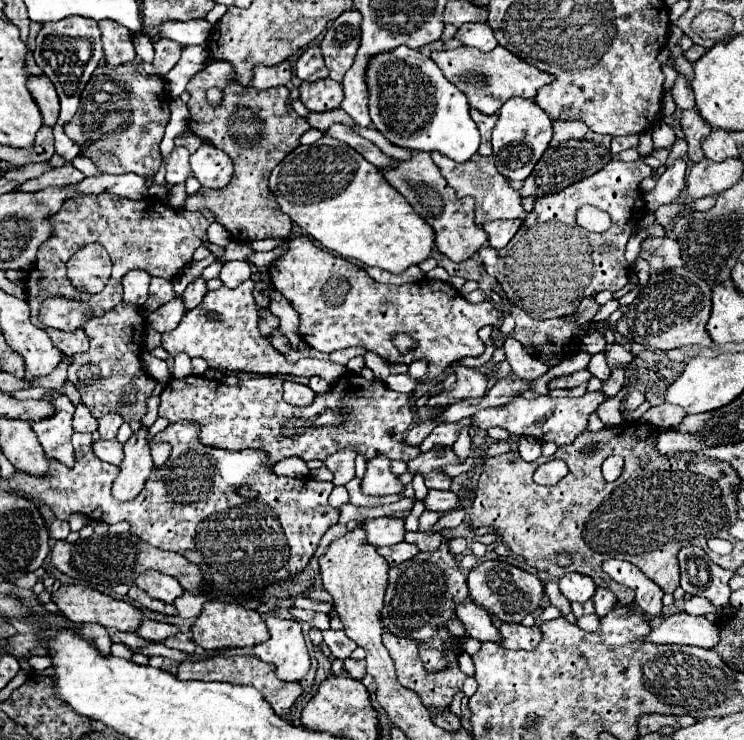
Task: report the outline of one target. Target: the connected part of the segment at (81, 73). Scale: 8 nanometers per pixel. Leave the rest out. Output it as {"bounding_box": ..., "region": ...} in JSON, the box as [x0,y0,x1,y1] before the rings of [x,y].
{"bounding_box":[32,16,104,162],"region":[[[68,16],[66,20],[56,20],[52,24],[56,24],[56,26],[50,34],[46,32],[46,28],[40,30],[40,34],[36,36],[36,48],[32,54],[34,54],[36,64],[44,70],[44,74],[52,80],[52,84],[58,90],[62,110],[60,110],[60,118],[54,126],[56,152],[70,162],[80,154],[80,148],[62,132],[62,126],[74,116],[74,112],[78,108],[80,92],[84,90],[84,86],[90,80],[96,66],[100,64],[104,50],[102,50],[102,42],[100,42],[100,30],[96,28],[94,20],[82,18],[82,16]]]}

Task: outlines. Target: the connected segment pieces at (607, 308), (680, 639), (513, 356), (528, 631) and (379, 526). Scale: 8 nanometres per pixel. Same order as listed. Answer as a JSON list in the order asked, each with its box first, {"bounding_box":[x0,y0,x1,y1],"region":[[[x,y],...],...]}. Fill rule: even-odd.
[{"bounding_box":[594,298,620,322],"region":[[[612,298],[612,300],[608,300],[600,310],[598,310],[598,314],[594,316],[594,320],[598,322],[598,320],[604,320],[604,318],[608,318],[614,310],[618,310],[620,308],[620,302],[616,300],[616,298]]]},{"bounding_box":[646,614,718,648],"region":[[[672,614],[654,628],[646,640],[654,644],[688,644],[700,648],[712,648],[718,644],[718,626],[706,620],[706,616]]]},{"bounding_box":[504,338,544,380],"region":[[[508,338],[504,342],[504,350],[506,350],[506,360],[512,368],[512,374],[522,378],[522,380],[534,380],[544,372],[544,366],[530,356],[522,344],[518,344],[518,340]]]},{"bounding_box":[490,614,542,650],"region":[[[490,614],[494,620],[494,626],[498,628],[502,636],[502,646],[512,650],[534,650],[538,642],[542,640],[542,632],[538,626],[524,626],[524,624],[508,624],[502,620],[496,620],[494,614]]]},{"bounding_box":[362,516,404,546],"region":[[[380,516],[374,520],[362,520],[362,530],[366,532],[366,542],[372,546],[394,546],[404,540],[404,520]]]}]

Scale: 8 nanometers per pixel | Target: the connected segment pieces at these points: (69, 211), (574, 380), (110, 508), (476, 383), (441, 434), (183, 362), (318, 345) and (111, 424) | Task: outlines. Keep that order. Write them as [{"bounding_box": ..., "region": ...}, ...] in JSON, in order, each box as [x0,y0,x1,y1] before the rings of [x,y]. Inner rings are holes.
[{"bounding_box":[26,192,214,322],"region":[[[110,192],[88,196],[78,194],[70,200],[64,200],[62,208],[50,218],[52,236],[38,248],[36,266],[26,278],[30,320],[36,322],[38,304],[46,294],[70,294],[70,298],[88,302],[92,308],[92,316],[102,316],[118,304],[114,302],[114,290],[122,290],[120,276],[134,268],[146,270],[150,276],[162,276],[172,280],[192,260],[192,254],[202,244],[206,228],[214,222],[214,216],[210,210],[174,210],[166,204],[162,216],[158,208],[162,208],[162,204],[150,198],[130,200],[114,196]],[[92,242],[102,244],[112,258],[112,276],[100,294],[88,294],[74,288],[66,276],[66,262],[72,258],[72,254]]]},{"bounding_box":[548,370,592,388],"region":[[[578,370],[574,374],[568,374],[568,376],[558,376],[558,378],[552,378],[548,382],[548,388],[574,388],[574,386],[580,386],[584,382],[588,382],[592,378],[590,370]]]},{"bounding_box":[8,420,340,604],"region":[[[186,420],[168,424],[168,428],[154,436],[154,442],[168,442],[172,446],[170,458],[164,466],[152,468],[142,492],[132,502],[118,502],[112,498],[112,484],[120,468],[98,460],[92,452],[92,434],[80,432],[74,432],[72,436],[76,456],[76,464],[72,468],[66,468],[58,460],[50,460],[50,470],[46,476],[26,476],[24,472],[16,472],[8,484],[12,490],[22,490],[30,498],[46,504],[60,520],[68,520],[72,514],[84,514],[90,520],[100,520],[106,524],[114,524],[118,520],[130,522],[130,532],[134,532],[140,540],[160,550],[174,550],[186,556],[192,564],[198,564],[202,572],[206,572],[206,598],[240,604],[246,604],[246,600],[234,600],[234,592],[258,592],[258,588],[266,588],[266,584],[274,584],[274,580],[288,580],[290,576],[302,572],[314,556],[324,532],[340,518],[340,512],[328,504],[328,496],[334,488],[332,482],[320,482],[310,477],[278,476],[272,466],[266,464],[266,452],[206,448],[198,440],[198,426]],[[240,486],[254,488],[258,496],[254,500],[240,496]]]},{"bounding_box":[426,366,488,408],"region":[[[458,366],[456,368],[456,378],[458,378],[458,384],[456,384],[456,388],[452,392],[442,392],[442,394],[432,396],[426,406],[442,408],[442,406],[448,406],[448,404],[464,400],[464,398],[478,398],[478,396],[486,394],[488,376],[480,374],[476,368]]]},{"bounding_box":[420,424,460,452],"region":[[[438,424],[438,426],[430,432],[430,436],[422,442],[420,450],[422,450],[422,452],[428,452],[428,450],[432,450],[436,444],[452,446],[454,440],[456,440],[456,436],[458,436],[458,430],[460,430],[458,424]]]},{"bounding_box":[172,354,192,378],"region":[[[178,354],[174,356],[174,370],[172,370],[172,376],[174,378],[186,378],[192,374],[192,360],[190,356],[186,354]]]},{"bounding_box":[270,236,502,378],"region":[[[298,236],[290,240],[290,248],[284,256],[280,256],[270,266],[270,280],[278,292],[282,292],[294,310],[300,314],[300,328],[298,334],[304,342],[320,352],[342,350],[350,346],[364,346],[366,350],[374,350],[386,362],[404,362],[410,364],[412,360],[426,358],[428,360],[428,378],[440,376],[448,364],[466,358],[466,356],[480,356],[484,352],[484,342],[478,338],[478,330],[482,326],[494,326],[502,322],[502,312],[494,308],[488,300],[480,304],[466,302],[458,290],[442,280],[420,280],[412,284],[380,284],[372,280],[364,268],[356,266],[354,262],[336,256],[320,246],[316,246],[308,236]],[[396,334],[406,334],[416,340],[416,348],[408,352],[400,352],[394,344]]]},{"bounding_box":[98,414,124,440],"region":[[[106,414],[106,416],[102,416],[102,418],[98,420],[98,432],[100,432],[102,438],[112,440],[112,438],[116,438],[118,428],[120,428],[122,424],[124,424],[122,416],[118,416],[118,414]]]}]

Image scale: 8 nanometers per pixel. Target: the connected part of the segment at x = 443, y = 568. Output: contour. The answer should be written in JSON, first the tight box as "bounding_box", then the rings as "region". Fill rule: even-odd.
{"bounding_box":[382,540,468,672],"region":[[[444,540],[436,552],[418,552],[412,560],[406,560],[406,564],[390,568],[388,576],[390,578],[386,588],[386,600],[382,608],[384,626],[396,636],[422,640],[426,644],[422,648],[422,662],[426,664],[426,670],[434,672],[446,668],[446,660],[442,660],[446,648],[464,652],[464,638],[454,642],[454,638],[446,630],[446,622],[456,618],[456,602],[466,600],[468,596],[466,578],[460,572],[458,560],[450,552],[448,540]]]}

